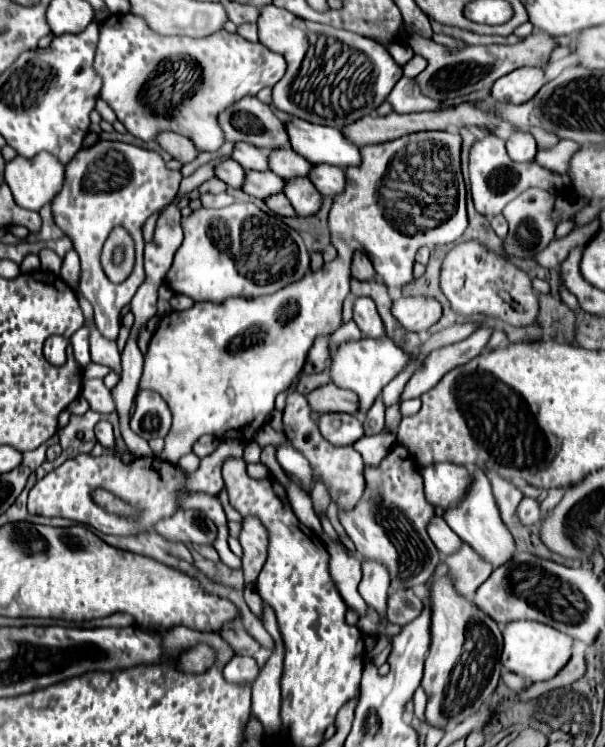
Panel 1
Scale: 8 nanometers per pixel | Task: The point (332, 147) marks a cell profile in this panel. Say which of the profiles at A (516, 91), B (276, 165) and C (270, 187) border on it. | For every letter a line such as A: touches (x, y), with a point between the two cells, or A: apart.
A: apart
B: touches (301, 155)
C: apart

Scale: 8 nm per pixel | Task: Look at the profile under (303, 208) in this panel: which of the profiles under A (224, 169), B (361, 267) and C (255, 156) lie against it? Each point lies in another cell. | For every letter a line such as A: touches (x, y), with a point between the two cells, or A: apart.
A: apart
B: apart
C: apart

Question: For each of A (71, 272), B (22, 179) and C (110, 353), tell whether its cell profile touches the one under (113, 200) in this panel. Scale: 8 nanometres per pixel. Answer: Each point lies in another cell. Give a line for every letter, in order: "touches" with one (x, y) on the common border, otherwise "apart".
A: touches (80, 267)
B: touches (60, 186)
C: touches (100, 331)

